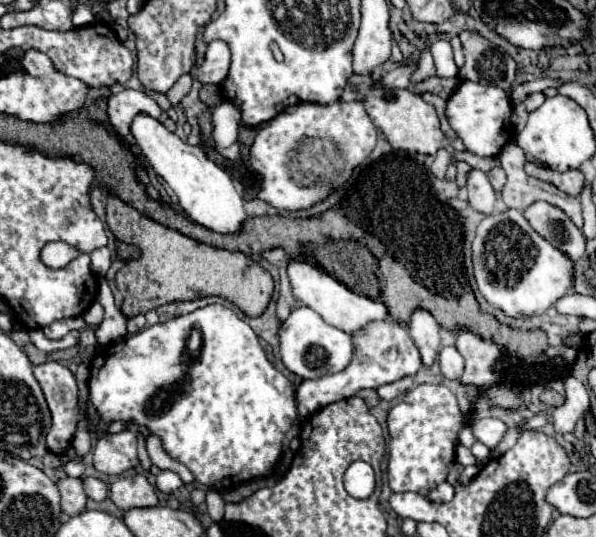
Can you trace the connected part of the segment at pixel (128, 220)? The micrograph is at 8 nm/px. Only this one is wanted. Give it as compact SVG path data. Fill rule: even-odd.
M107 195L107 225L119 241L141 249L141 257L133 263L125 263L115 277L117 289L123 293L121 313L125 317L135 317L139 313L145 315L147 311L173 301L193 301L211 295L231 301L247 317L259 317L273 297L275 285L271 275L247 255L203 245L191 237L167 229L143 217L115 195Z

